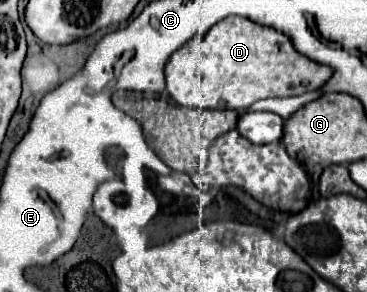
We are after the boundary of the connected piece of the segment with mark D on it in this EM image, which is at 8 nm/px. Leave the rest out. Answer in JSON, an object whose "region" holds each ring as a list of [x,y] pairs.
{"region":[[[226,17],[204,35],[200,45],[194,45],[194,41],[182,45],[166,61],[164,71],[166,91],[178,105],[194,109],[234,109],[238,113],[260,99],[316,91],[332,75],[330,67],[296,53],[286,35],[244,17]]]}

